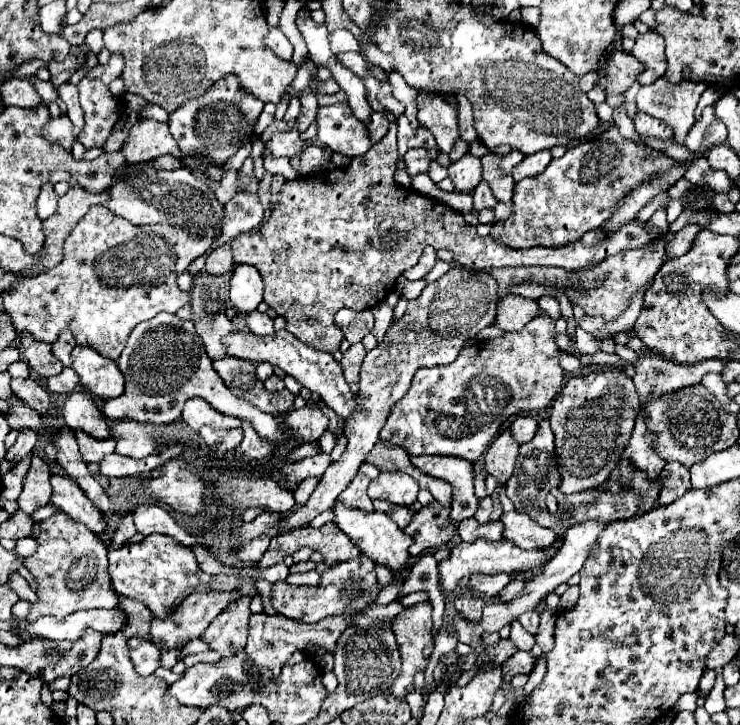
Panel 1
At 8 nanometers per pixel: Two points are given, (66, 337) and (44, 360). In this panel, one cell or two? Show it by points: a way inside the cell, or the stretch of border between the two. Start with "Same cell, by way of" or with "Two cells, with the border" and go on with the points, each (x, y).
Two cells, with the border (51, 344), (52, 353), (62, 362), (62, 365), (64, 365), (65, 368)

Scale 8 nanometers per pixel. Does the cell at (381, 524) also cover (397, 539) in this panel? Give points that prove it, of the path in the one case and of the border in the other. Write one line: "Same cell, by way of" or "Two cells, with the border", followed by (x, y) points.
Same cell, by way of (391, 530)

